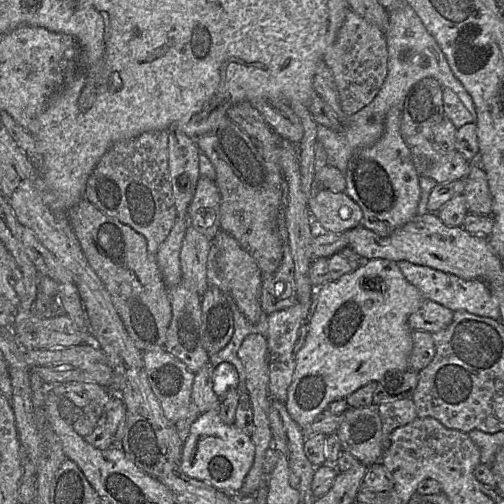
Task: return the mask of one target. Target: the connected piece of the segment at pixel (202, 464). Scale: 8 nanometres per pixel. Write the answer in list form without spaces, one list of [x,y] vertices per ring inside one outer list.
[[[219,408],[201,413],[190,427],[178,464],[187,476],[206,482],[225,493],[240,493],[244,480],[253,466],[255,445],[250,436],[234,425],[224,423]]]

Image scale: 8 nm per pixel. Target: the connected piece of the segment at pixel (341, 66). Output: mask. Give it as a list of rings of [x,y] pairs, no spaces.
[[[350,9],[322,61],[333,73],[342,110],[351,116],[375,98],[387,76],[388,48],[384,31]]]

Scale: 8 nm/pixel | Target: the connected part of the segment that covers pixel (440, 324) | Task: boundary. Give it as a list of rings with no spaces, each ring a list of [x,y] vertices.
[[[424,299],[421,307],[408,317],[408,325],[412,330],[428,331],[430,333],[446,328],[453,319],[454,312],[445,306]]]

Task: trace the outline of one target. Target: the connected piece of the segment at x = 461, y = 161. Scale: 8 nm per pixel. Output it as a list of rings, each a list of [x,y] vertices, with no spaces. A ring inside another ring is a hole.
[[[422,136],[407,138],[407,146],[410,148],[413,164],[420,177],[431,178],[437,183],[444,183],[465,179],[469,174],[471,162],[466,160],[457,150],[444,151],[434,141]]]

